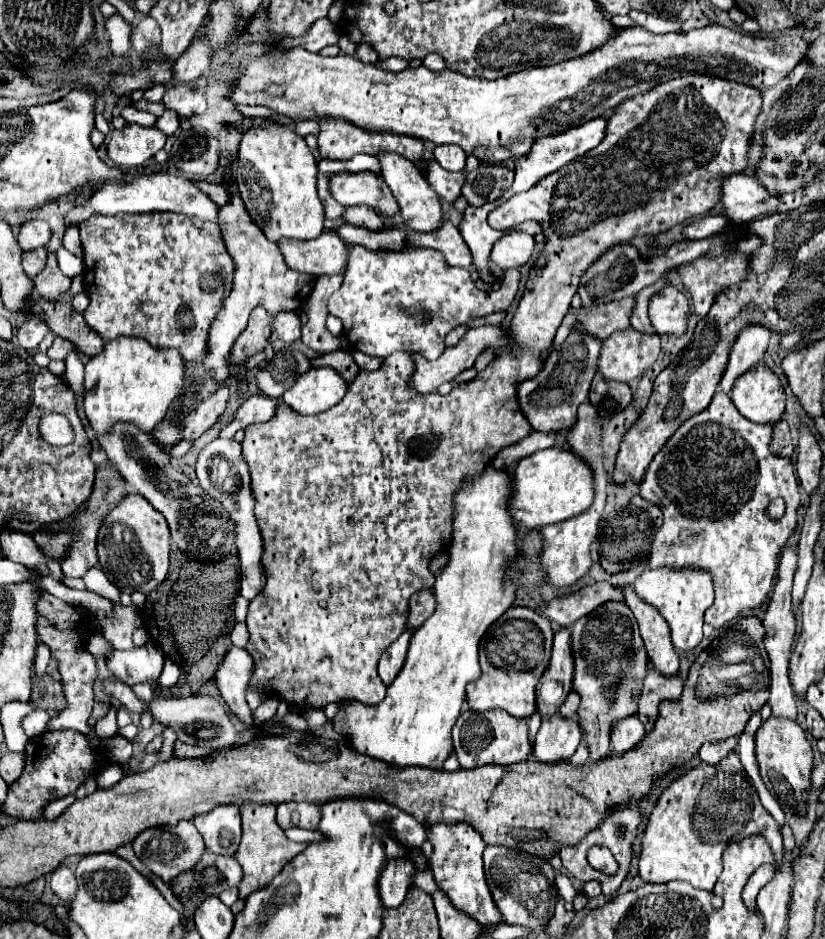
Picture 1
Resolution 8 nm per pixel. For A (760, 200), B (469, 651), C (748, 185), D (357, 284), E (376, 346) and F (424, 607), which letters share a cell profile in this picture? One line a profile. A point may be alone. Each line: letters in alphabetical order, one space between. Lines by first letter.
A C
B
D E
F

